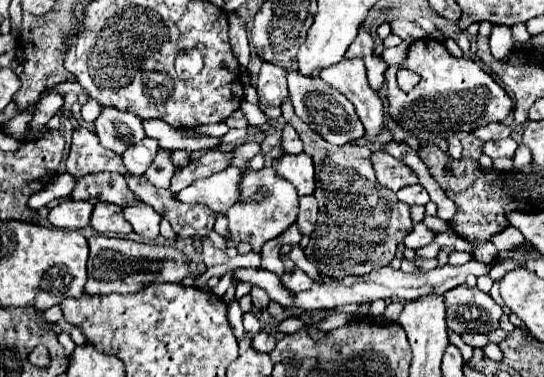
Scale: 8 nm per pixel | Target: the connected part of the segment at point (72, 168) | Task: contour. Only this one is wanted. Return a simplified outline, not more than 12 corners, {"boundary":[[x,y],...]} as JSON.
{"boundary":[[87,128],[73,130],[67,172],[91,172],[127,168],[121,156],[103,148]]}

